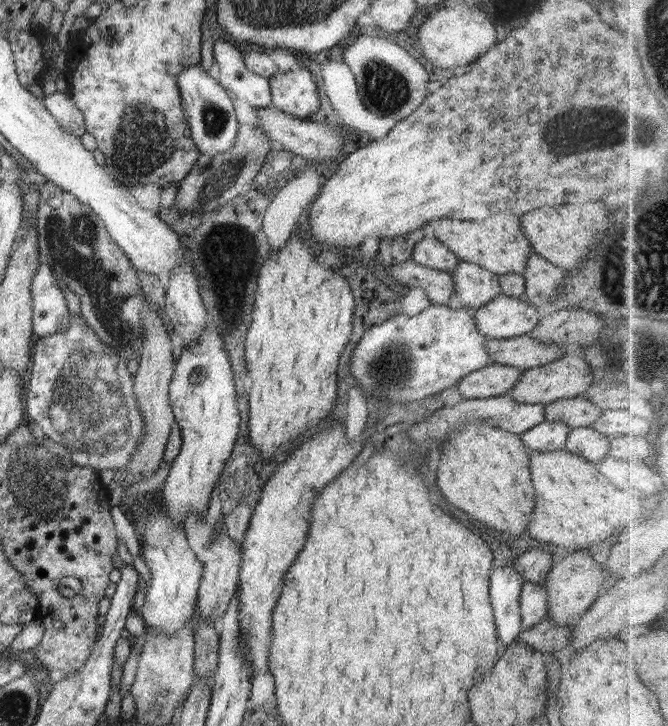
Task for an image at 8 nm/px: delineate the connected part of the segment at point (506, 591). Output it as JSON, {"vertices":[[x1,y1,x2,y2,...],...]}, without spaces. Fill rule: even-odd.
{"vertices":[[516,560,494,570,489,576,491,605,494,611,496,634,504,646,510,645,523,631,520,616,520,596,524,579,514,567]]}

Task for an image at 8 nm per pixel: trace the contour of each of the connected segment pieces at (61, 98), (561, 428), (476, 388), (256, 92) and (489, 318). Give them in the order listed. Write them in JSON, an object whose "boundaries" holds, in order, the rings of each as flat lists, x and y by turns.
{"boundaries":[[[56,91,54,94,46,96,43,101,48,112,54,116,62,128,72,132,74,136,81,137,86,134,84,115,74,105,74,101,67,92]],[[544,421,520,436,531,452,554,452,565,449,570,430,564,423]],[[491,362,480,370,466,374,457,384,457,389,464,399,499,397,508,394,520,376,520,369]],[[229,38,215,41,214,61,219,64,220,85,226,88,233,97,246,100,254,109,271,107,271,89,269,80,262,75,248,70,243,55,238,48,230,43]],[[504,293,484,304,482,308,476,308,472,311,474,312,474,321,476,321,478,331,488,339,506,339,529,334,540,320,538,310,526,299]]]}

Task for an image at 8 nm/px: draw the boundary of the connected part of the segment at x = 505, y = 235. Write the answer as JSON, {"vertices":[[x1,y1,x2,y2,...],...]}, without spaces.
{"vertices":[[494,214,490,220,456,222,456,220,432,220,429,235,446,245,461,261,475,263,497,275,520,273,526,270,527,260,533,253,528,237,520,228,520,218,514,214]]}

